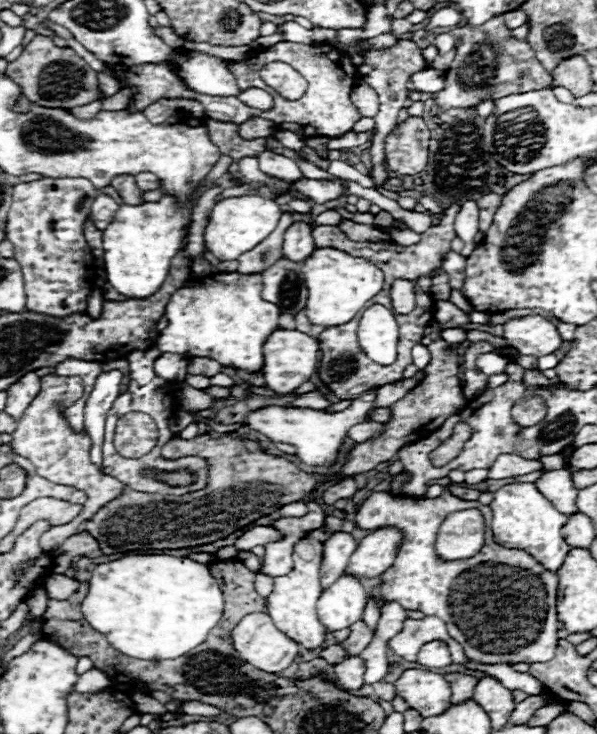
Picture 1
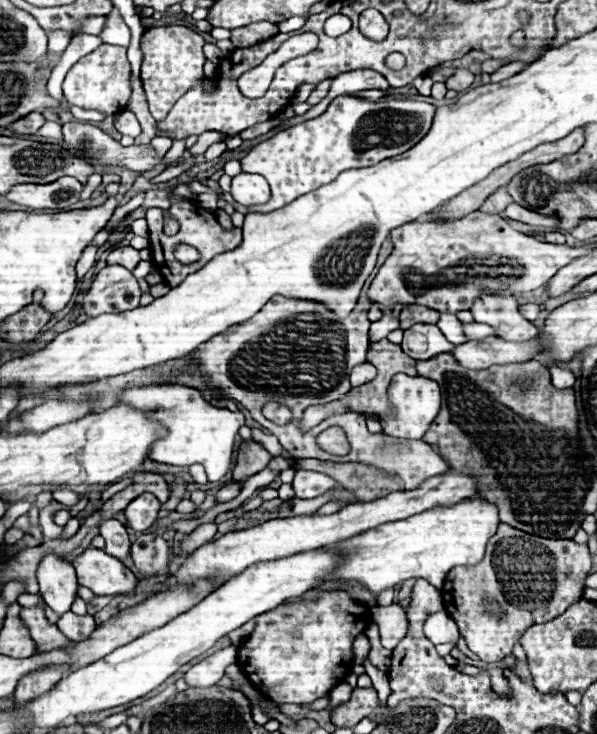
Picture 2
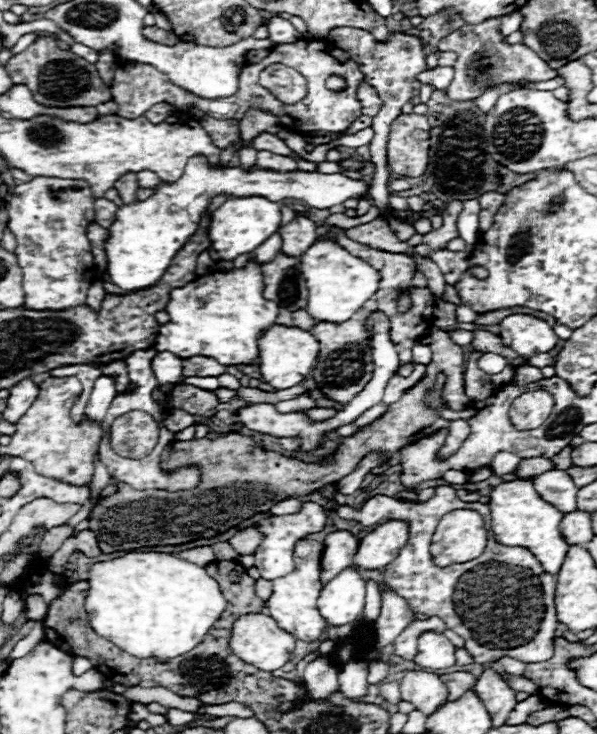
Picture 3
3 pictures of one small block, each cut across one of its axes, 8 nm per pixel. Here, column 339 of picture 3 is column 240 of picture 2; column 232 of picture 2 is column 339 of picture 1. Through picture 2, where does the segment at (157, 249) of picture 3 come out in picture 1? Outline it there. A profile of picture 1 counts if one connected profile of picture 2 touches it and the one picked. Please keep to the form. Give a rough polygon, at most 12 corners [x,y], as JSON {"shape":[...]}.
{"shape":[[344,180],[288,182],[314,204],[326,204],[344,194]]}

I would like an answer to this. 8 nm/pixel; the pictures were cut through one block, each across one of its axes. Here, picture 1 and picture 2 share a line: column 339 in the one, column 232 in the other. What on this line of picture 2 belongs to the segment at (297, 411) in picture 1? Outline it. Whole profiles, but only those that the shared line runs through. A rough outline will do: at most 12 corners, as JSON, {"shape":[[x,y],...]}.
{"shape":[[178,384],[130,388],[166,438],[152,460],[230,470],[242,412],[216,408]]}

